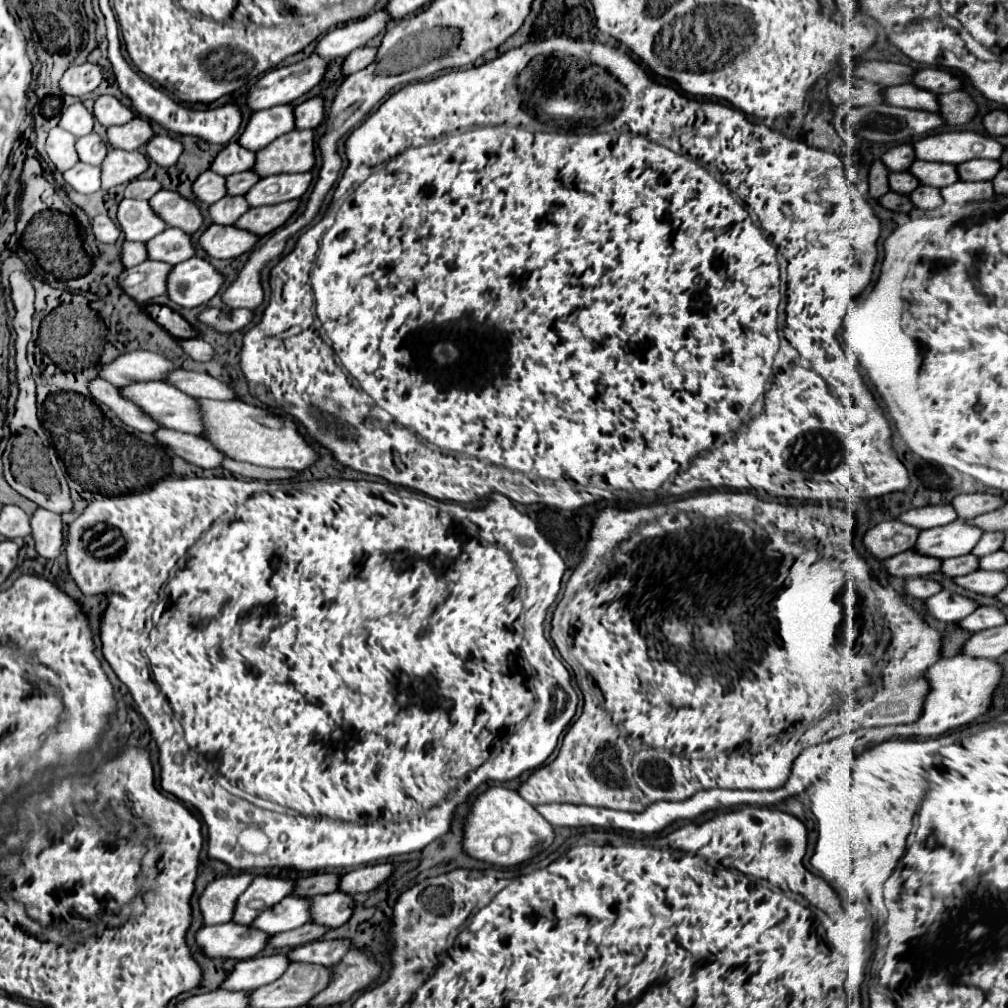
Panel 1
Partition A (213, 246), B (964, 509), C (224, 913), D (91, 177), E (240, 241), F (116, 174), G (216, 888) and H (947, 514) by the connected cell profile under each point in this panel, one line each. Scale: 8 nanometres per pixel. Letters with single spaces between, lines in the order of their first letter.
A E
B
C G
D
F
H

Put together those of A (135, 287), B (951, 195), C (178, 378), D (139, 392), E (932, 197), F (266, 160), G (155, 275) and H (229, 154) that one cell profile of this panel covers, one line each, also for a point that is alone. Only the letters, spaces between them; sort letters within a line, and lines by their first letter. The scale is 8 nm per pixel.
A G
B
C
D
E
F
H

